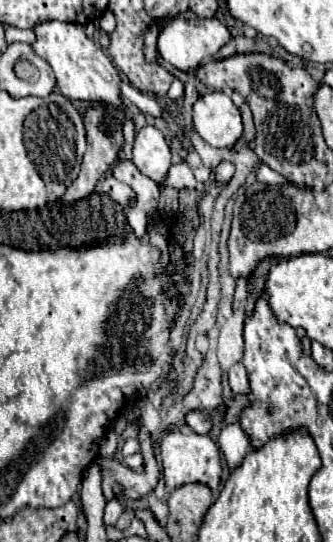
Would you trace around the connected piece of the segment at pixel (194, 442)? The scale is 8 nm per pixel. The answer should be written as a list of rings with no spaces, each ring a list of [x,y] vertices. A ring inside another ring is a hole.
[[[186,424],[181,429],[167,431],[161,439],[161,459],[163,459],[163,479],[167,487],[175,489],[185,483],[205,483],[217,497],[219,479],[223,473],[221,451],[215,445],[215,441],[211,441],[209,435],[197,435]]]

